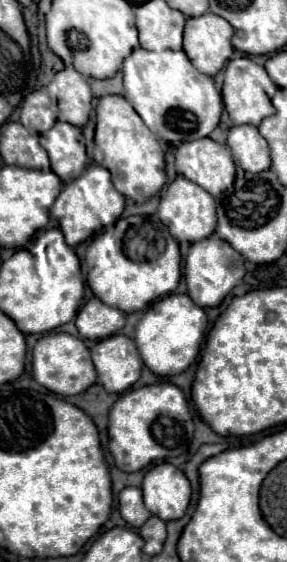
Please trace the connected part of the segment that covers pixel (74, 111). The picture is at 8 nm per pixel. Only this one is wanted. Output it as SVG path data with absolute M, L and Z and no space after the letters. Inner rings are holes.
M67 67L53 77L53 83L59 89L55 97L57 97L61 119L75 127L85 127L89 121L91 107L93 107L91 105L93 95L87 85L87 79L75 69Z

